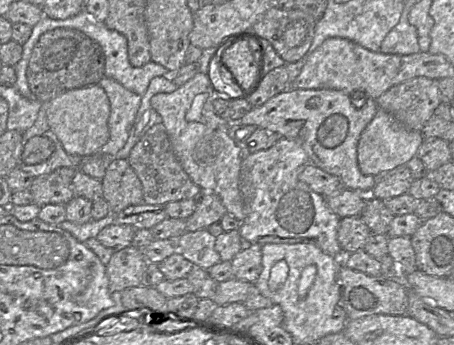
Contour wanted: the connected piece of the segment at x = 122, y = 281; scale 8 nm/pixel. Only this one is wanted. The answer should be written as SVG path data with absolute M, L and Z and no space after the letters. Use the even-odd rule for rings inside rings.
M131 245L114 251L106 265L110 292L122 292L127 288L139 286L147 265L148 261L142 251Z

